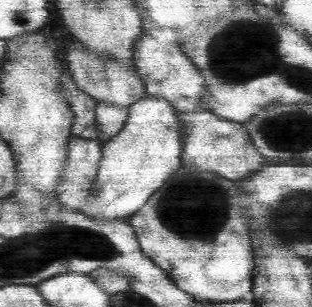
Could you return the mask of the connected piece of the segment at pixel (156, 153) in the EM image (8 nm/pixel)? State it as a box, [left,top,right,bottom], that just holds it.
[80,95,184,221]

